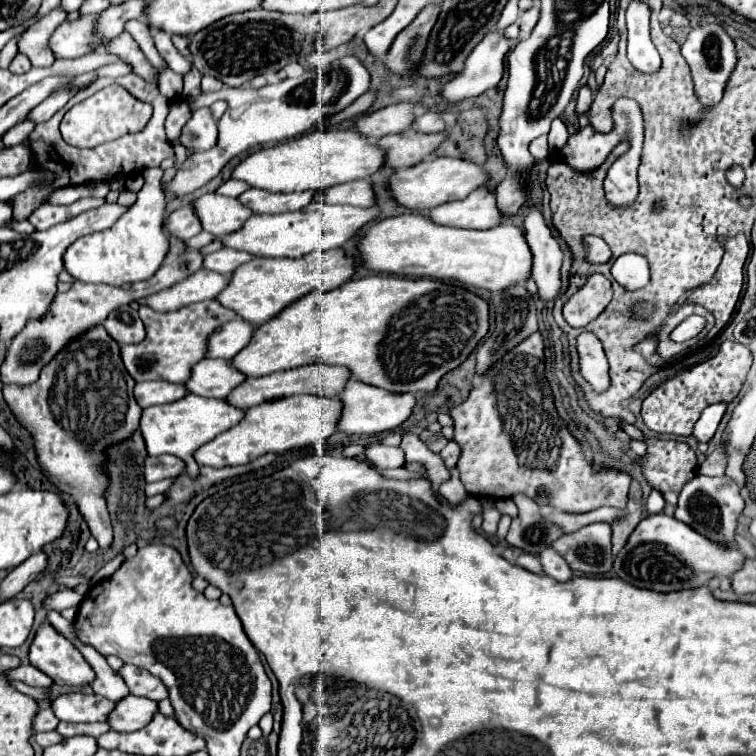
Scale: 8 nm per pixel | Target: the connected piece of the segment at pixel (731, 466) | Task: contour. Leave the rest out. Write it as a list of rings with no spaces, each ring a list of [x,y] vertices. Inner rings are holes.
[[[735,451],[735,453],[731,455],[731,459],[727,461],[727,471],[725,471],[725,475],[729,475],[739,487],[745,487],[745,475],[743,475],[743,471],[741,471],[743,459],[745,459],[745,455],[739,453],[739,451]]]

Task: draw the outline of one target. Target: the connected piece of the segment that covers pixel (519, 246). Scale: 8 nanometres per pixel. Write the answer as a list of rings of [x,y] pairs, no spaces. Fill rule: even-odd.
[[[405,213],[377,221],[361,237],[357,251],[363,265],[377,273],[397,277],[431,277],[437,281],[455,281],[465,287],[503,291],[531,273],[531,251],[523,229],[513,223],[501,223],[493,229],[473,231],[435,225],[419,213]]]

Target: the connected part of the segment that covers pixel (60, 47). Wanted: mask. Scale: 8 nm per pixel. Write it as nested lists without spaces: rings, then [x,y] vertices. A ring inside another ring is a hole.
[[[85,15],[71,23],[67,23],[67,21],[61,23],[51,37],[51,49],[53,49],[55,57],[65,57],[65,59],[81,57],[85,53],[91,53],[95,43],[103,49],[107,45],[107,41],[97,39],[93,35],[95,19],[97,19],[97,15]]]

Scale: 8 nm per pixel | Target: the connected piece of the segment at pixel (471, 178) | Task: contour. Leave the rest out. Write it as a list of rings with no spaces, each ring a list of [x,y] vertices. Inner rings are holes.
[[[437,157],[433,161],[423,161],[407,169],[397,169],[389,177],[389,191],[393,199],[409,209],[425,211],[447,201],[465,199],[471,191],[481,187],[487,181],[487,175],[481,165],[475,165],[467,159],[453,159],[453,157]]]

